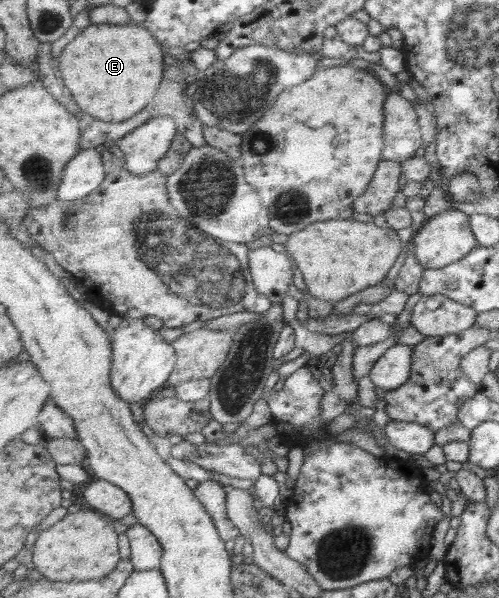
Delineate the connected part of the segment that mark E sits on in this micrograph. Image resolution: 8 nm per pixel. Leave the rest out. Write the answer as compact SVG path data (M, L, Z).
M130 22L128 25L91 24L65 46L57 61L65 87L72 91L72 97L86 113L96 117L95 120L122 123L150 107L165 77L168 57L149 29Z

